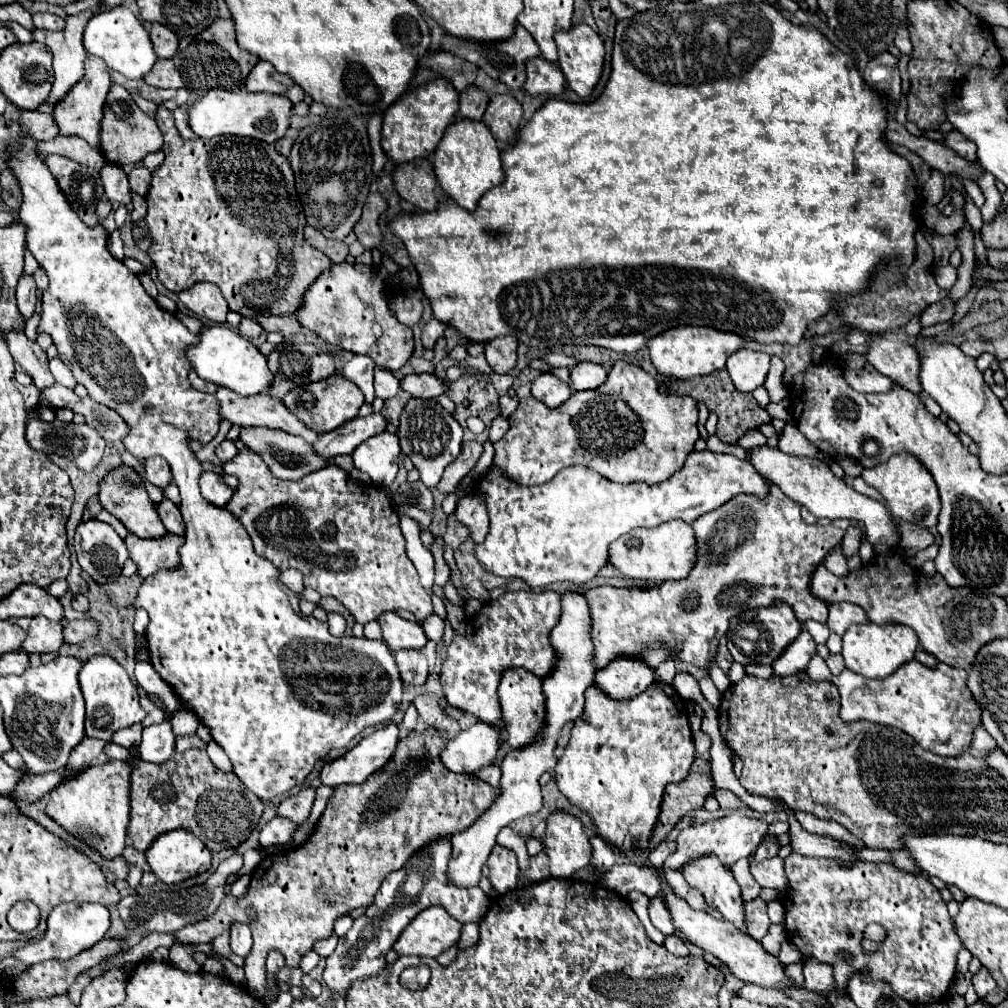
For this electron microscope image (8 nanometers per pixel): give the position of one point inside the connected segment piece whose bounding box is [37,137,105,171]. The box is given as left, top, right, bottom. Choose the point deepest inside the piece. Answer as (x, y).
(74, 148)

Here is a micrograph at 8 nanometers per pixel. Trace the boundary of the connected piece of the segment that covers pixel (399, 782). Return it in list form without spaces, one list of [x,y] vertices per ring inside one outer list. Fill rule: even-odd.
[[[427,727],[423,731],[409,731],[399,739],[393,757],[385,763],[383,769],[375,771],[361,785],[339,785],[333,789],[333,795],[319,817],[315,833],[301,843],[299,847],[285,849],[279,853],[269,853],[259,867],[251,875],[251,885],[247,895],[235,899],[231,893],[217,907],[215,915],[185,927],[175,933],[175,939],[183,945],[211,943],[221,933],[229,931],[237,923],[249,923],[245,909],[253,907],[257,913],[257,923],[251,927],[253,931],[253,949],[245,957],[245,977],[247,977],[247,993],[257,997],[267,1005],[267,973],[265,959],[269,951],[279,951],[285,957],[287,967],[299,967],[301,957],[311,951],[313,943],[325,939],[333,933],[333,921],[337,917],[347,915],[351,909],[367,907],[375,897],[381,881],[405,867],[405,863],[421,851],[425,845],[437,841],[439,837],[451,837],[465,829],[469,829],[501,795],[499,787],[491,787],[489,783],[477,779],[475,775],[463,775],[447,771],[441,763],[441,751],[447,745],[447,735],[437,727]]]

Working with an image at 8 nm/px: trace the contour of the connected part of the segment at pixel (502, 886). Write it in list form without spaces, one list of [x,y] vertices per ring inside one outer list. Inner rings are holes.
[[[496,844],[489,855],[489,881],[491,885],[503,895],[507,891],[513,891],[517,887],[517,857],[511,849],[500,848],[499,844]]]

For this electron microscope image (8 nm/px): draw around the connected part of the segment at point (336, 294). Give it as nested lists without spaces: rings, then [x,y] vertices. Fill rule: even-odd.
[[[383,257],[377,275],[373,275],[373,267],[369,265],[331,265],[331,269],[323,271],[317,283],[311,285],[311,291],[307,291],[303,311],[297,315],[299,323],[315,331],[327,343],[339,345],[355,355],[371,357],[377,367],[387,371],[401,369],[413,353],[413,335],[411,329],[401,325],[387,307],[391,293],[385,289],[385,277],[397,271],[399,267],[389,257]]]

